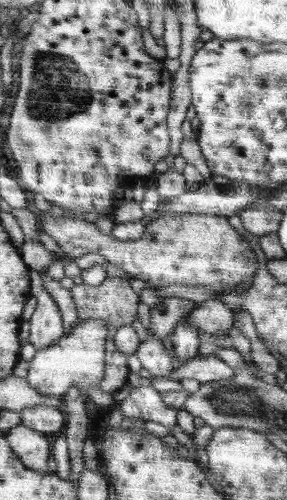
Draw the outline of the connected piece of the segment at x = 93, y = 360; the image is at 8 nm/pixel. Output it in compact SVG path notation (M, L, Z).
M101 319L80 320L68 333L49 348L39 349L28 362L27 382L35 391L47 396L60 397L76 386L88 403L114 407L112 395L102 391L98 384L104 376L105 339L108 324Z

